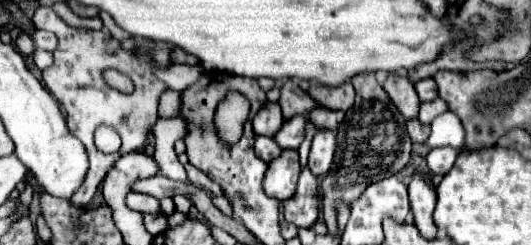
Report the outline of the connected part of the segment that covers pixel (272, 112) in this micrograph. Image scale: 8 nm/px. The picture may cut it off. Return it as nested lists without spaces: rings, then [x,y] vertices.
[[[265,104],[253,118],[253,130],[261,136],[275,136],[283,126],[283,116],[279,104]]]

